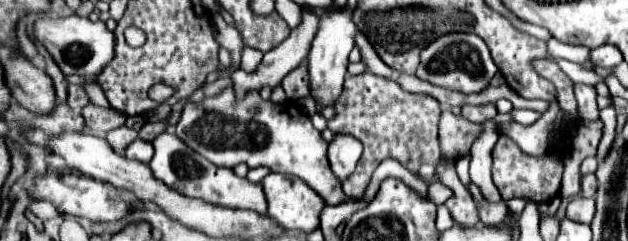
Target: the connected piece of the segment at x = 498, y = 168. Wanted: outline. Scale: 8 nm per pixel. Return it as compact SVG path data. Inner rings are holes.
M501 135L493 149L493 183L497 185L505 201L513 197L527 197L529 201L535 203L551 201L553 197L557 197L561 187L565 155L567 155L567 147L553 147L547 155L533 157L523 153L512 139Z

